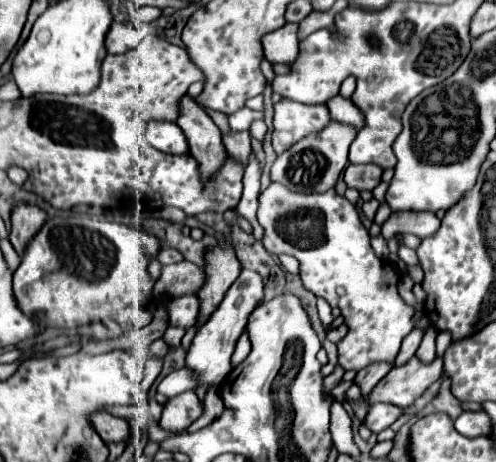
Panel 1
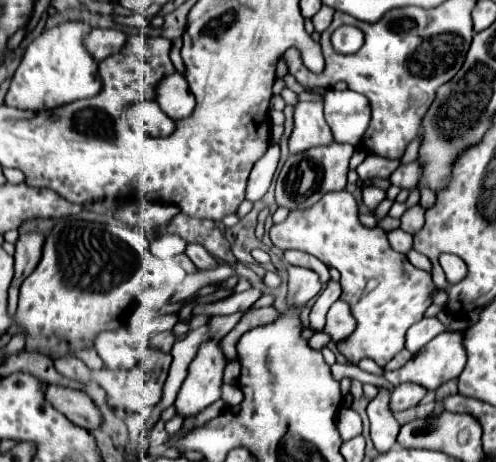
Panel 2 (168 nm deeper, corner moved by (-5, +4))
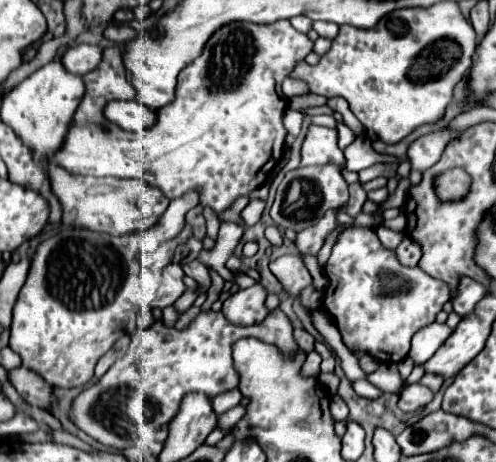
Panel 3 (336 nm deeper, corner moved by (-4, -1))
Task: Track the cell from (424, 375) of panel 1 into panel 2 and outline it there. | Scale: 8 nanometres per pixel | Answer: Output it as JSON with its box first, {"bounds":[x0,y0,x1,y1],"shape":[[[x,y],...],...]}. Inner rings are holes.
{"bounds":[385,332,467,390],"shape":[[[441,332],[429,344],[425,344],[405,366],[401,366],[395,372],[385,372],[385,380],[389,380],[393,386],[411,382],[411,384],[423,386],[425,390],[437,390],[437,386],[441,386],[443,382],[457,378],[463,372],[465,362],[467,362],[467,356],[461,346],[461,334],[459,332]]]}

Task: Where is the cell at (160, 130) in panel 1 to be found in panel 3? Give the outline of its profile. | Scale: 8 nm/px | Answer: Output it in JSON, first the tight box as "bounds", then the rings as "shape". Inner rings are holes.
{"bounds":[104,101,156,131],"shape":[[[108,101],[104,107],[104,117],[126,131],[150,129],[156,121],[156,113],[138,101]]]}

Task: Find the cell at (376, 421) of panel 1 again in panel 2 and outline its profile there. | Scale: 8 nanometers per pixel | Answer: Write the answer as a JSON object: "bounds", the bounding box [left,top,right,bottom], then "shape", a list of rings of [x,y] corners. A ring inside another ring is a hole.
{"bounds":[389,384,425,412],"shape":[[[401,384],[391,392],[389,410],[391,412],[403,412],[419,404],[419,400],[425,396],[425,388],[419,388],[417,384]]]}

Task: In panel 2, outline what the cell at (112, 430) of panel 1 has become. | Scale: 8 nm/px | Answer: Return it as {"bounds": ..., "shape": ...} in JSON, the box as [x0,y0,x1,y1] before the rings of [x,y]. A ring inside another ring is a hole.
{"bounds":[47,384,103,430],"shape":[[[49,384],[47,396],[53,400],[53,404],[55,404],[55,408],[59,408],[59,412],[65,412],[65,416],[73,424],[83,426],[87,430],[97,430],[97,426],[101,426],[103,416],[87,394],[83,394],[79,390]]]}

